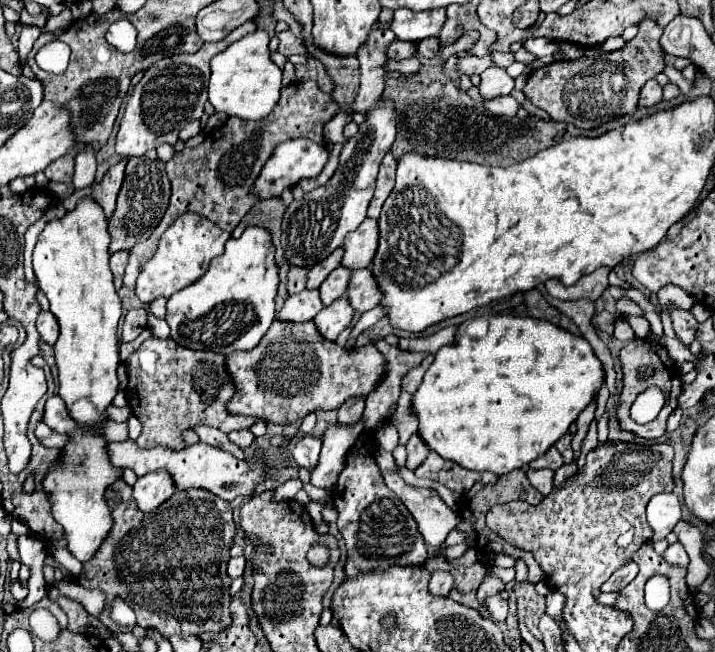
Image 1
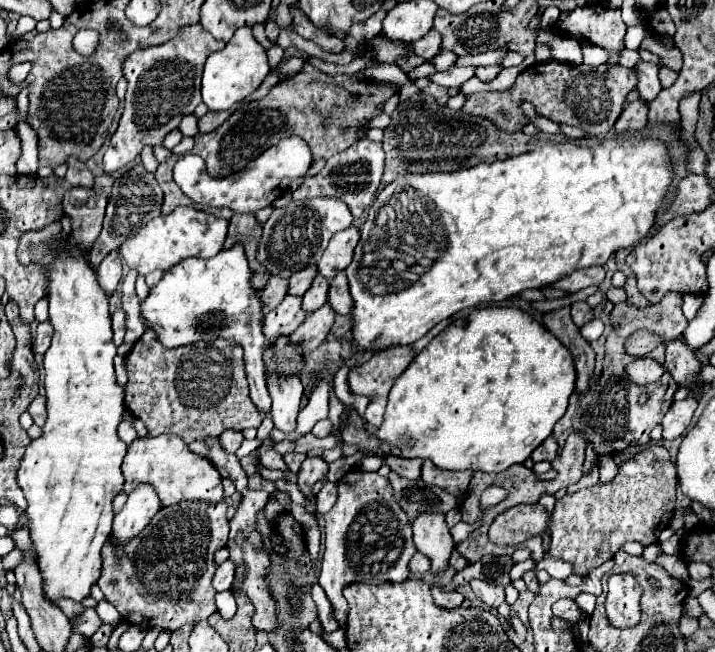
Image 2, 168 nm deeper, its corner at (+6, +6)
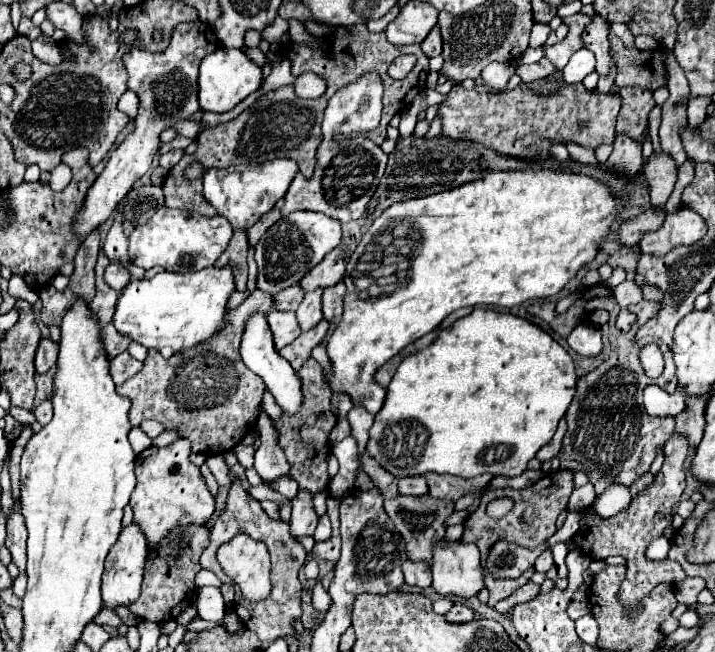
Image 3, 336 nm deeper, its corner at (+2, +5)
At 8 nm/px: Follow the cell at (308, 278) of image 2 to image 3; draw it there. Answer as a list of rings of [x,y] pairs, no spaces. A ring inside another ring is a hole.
[[[299,284],[289,286],[289,290],[281,290],[281,294],[273,296],[275,310],[291,310],[291,312],[295,312],[299,308],[301,300],[303,300],[303,290],[301,290]]]

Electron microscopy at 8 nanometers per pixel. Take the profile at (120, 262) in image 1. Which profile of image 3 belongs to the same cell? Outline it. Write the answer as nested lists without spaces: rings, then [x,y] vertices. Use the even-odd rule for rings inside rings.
[[[109,264],[105,270],[105,282],[115,290],[121,292],[129,282],[131,282],[131,274],[121,266],[121,264]]]

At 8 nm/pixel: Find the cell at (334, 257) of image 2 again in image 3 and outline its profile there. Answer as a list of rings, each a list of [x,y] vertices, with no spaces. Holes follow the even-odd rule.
[[[333,250],[325,256],[325,260],[321,260],[313,270],[309,270],[309,274],[305,274],[299,282],[299,286],[305,292],[317,290],[317,288],[329,288],[335,286],[337,282],[343,280],[345,274],[345,260],[341,250]]]

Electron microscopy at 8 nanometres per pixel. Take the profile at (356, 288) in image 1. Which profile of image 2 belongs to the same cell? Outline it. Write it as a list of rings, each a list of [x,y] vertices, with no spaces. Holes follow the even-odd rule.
[[[345,271],[333,277],[329,287],[329,303],[339,315],[349,315],[353,311],[353,297],[349,293],[349,281],[345,277]]]

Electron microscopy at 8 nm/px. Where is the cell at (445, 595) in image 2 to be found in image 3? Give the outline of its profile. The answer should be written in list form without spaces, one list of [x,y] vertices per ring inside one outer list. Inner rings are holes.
[[[455,604],[455,606],[445,614],[445,618],[447,618],[447,622],[451,622],[451,624],[465,624],[465,622],[475,620],[475,614],[473,614],[473,610],[469,610],[467,606]]]

